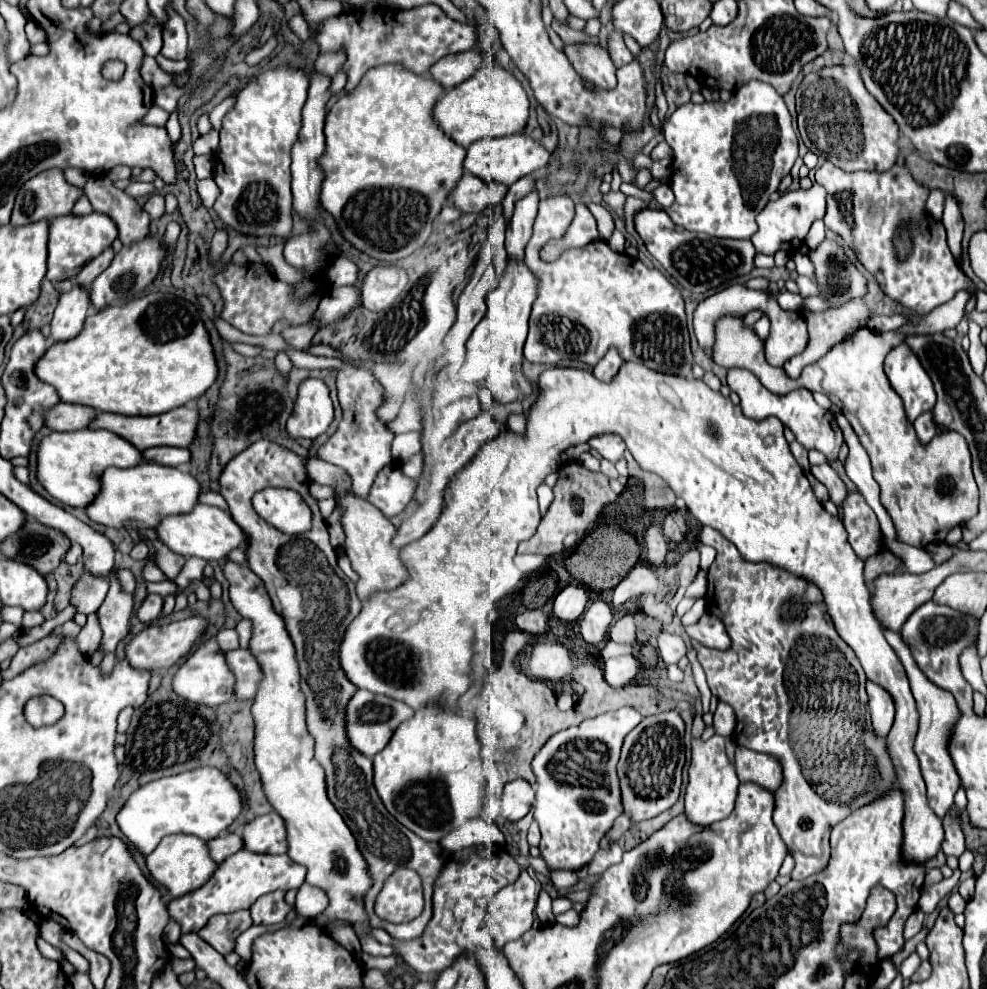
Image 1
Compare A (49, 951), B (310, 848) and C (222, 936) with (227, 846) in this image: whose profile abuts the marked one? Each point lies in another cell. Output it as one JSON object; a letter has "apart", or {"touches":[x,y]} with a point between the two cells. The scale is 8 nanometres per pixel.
{"A":"apart","B":"apart","C":"apart"}

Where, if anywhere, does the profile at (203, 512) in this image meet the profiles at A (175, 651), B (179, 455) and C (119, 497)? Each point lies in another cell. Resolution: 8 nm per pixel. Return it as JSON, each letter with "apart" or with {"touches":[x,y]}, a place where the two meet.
{"A":"apart","B":"apart","C":{"touches":[176,513]}}

